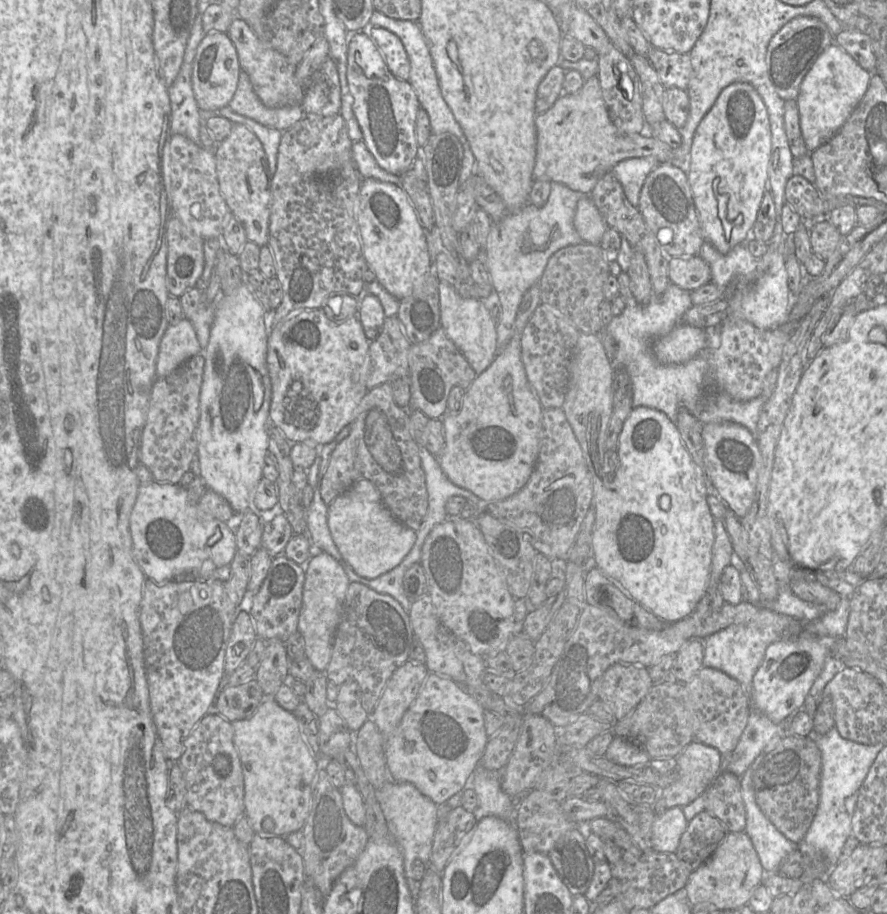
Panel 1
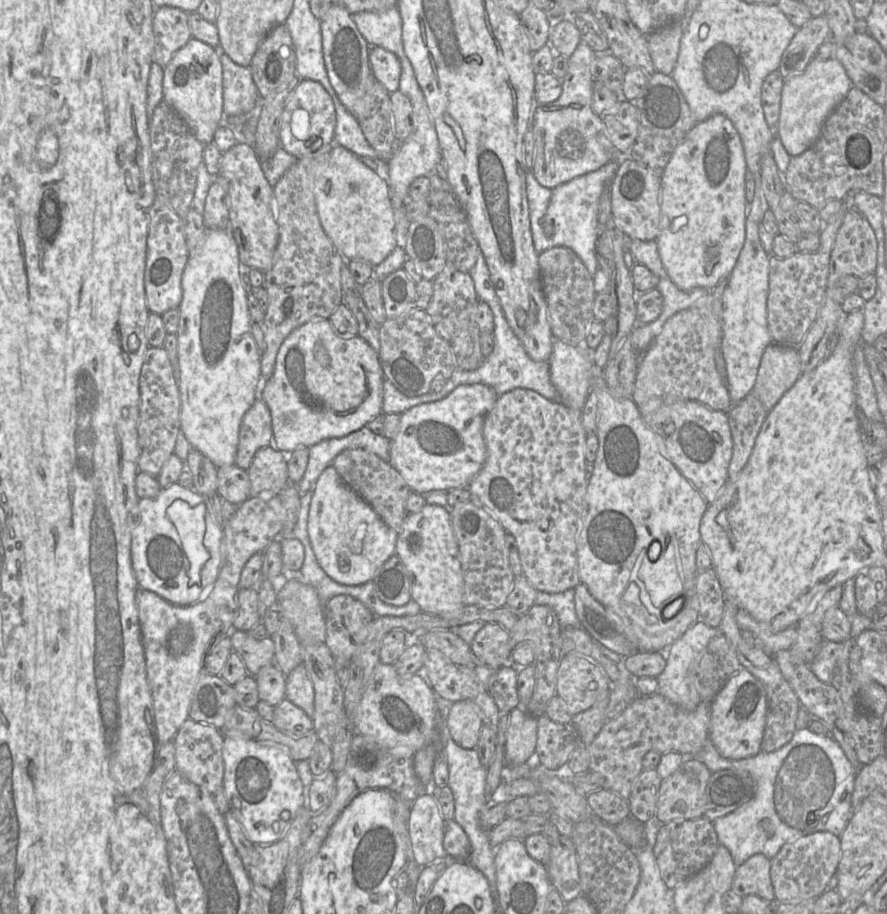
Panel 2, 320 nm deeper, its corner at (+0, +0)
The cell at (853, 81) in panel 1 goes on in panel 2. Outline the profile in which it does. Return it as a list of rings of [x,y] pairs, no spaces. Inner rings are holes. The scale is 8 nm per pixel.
[[[813,58],[798,75],[784,81],[778,136],[790,156],[797,156],[811,147],[822,133],[828,116],[844,100],[853,86],[843,65],[835,58],[818,60]]]

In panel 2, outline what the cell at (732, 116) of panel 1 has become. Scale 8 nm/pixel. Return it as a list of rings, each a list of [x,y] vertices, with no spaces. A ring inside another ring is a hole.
[[[714,114],[698,122],[676,147],[663,175],[660,193],[660,232],[656,238],[658,252],[670,280],[681,290],[711,290],[728,278],[745,240],[747,164],[740,136],[723,114]]]

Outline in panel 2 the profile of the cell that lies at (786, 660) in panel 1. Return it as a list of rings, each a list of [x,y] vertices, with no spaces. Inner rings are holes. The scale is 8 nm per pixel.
[[[747,669],[733,674],[711,701],[710,740],[718,753],[739,760],[761,751],[766,722],[767,699],[762,683]]]

